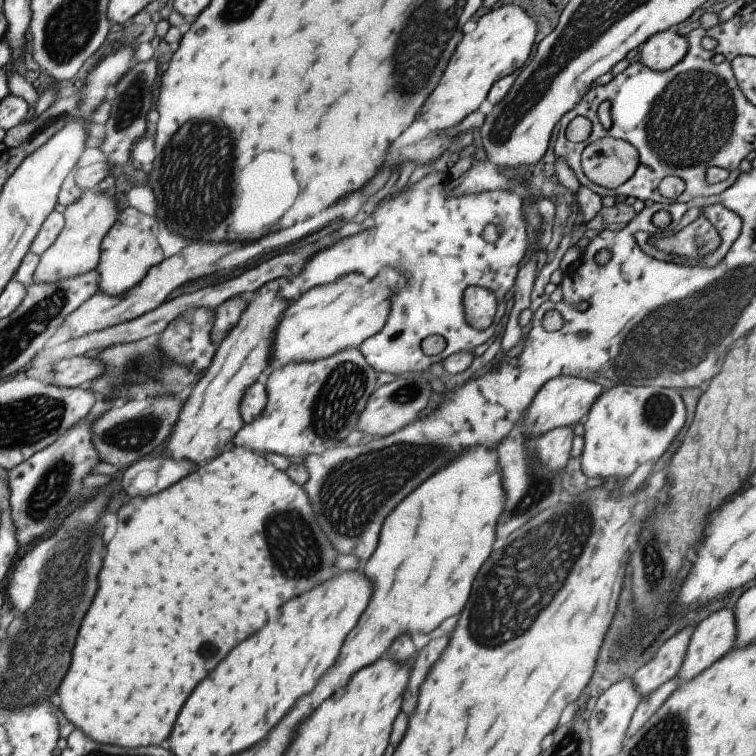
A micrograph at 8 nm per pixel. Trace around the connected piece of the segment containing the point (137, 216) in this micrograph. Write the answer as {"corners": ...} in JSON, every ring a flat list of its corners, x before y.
{"corners":[[130,206,123,209,100,244,100,259,95,268,98,272,97,291,114,297,125,294,146,275,148,268,158,265,163,260,157,243,158,232,159,224,153,216,143,214]]}

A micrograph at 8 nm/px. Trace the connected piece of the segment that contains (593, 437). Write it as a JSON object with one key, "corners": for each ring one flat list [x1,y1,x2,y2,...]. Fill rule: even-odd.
{"corners":[[615,385,603,389,586,412,587,420,583,425,583,447,580,453,580,469,589,478,615,478,621,482,639,464,647,460,657,460,673,442,675,434,685,424,685,406,676,389,656,385]]}

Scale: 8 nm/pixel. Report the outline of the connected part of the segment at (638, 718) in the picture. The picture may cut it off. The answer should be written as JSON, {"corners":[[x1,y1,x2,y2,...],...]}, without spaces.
{"corners":[[677,676,671,677,655,687,655,690,652,690,648,695,640,698,630,718,626,738,630,737,659,708,659,705,677,688,677,685]]}

